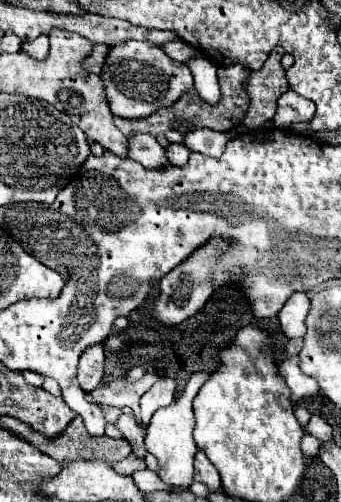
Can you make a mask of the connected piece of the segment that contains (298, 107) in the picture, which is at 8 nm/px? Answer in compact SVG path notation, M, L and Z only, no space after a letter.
M289 90L279 98L279 106L277 106L277 114L273 118L277 128L289 128L291 124L299 124L299 122L309 122L315 114L315 104L303 96L299 96L297 92Z

